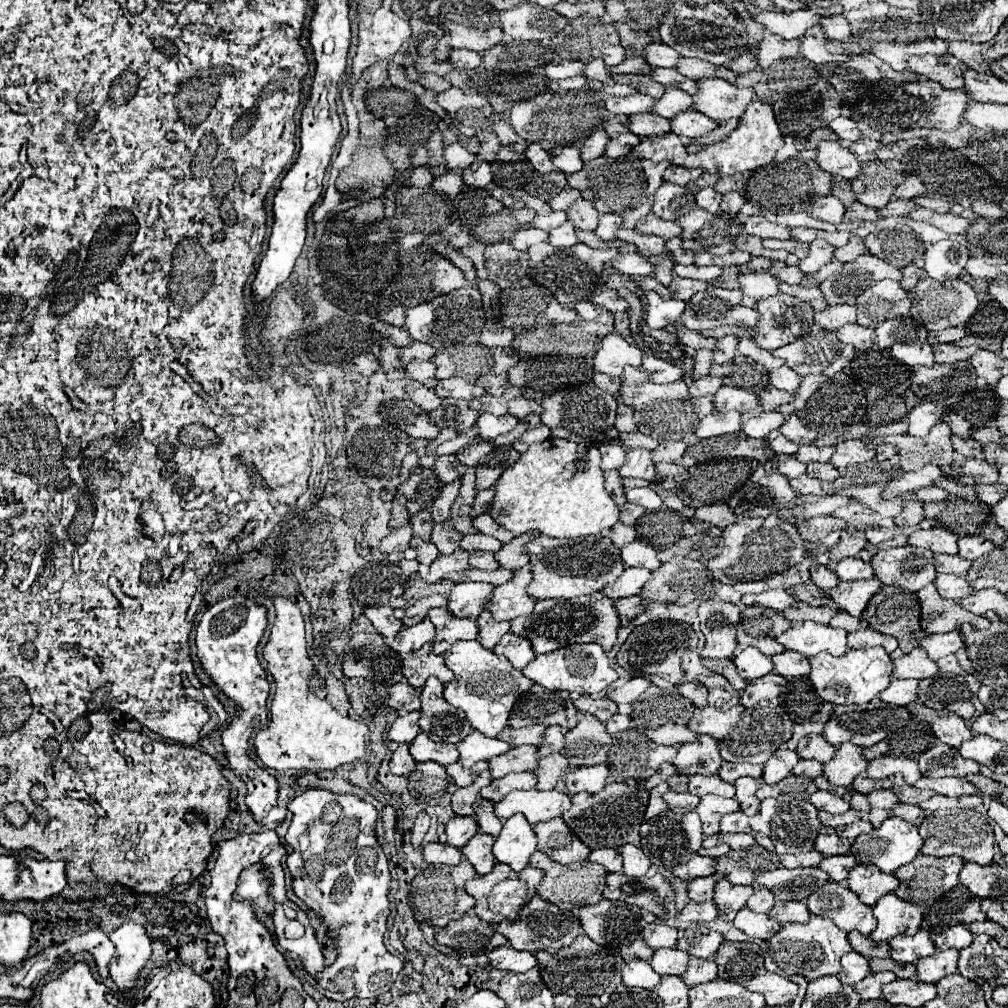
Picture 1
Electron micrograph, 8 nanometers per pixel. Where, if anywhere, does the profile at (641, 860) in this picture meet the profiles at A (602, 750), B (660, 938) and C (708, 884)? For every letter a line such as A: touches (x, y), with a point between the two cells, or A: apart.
A: apart
B: apart
C: apart

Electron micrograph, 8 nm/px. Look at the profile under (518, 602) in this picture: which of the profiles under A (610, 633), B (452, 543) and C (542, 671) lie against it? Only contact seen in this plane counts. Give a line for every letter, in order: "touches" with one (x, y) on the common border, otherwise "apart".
A: touches (528, 614)
B: apart
C: apart

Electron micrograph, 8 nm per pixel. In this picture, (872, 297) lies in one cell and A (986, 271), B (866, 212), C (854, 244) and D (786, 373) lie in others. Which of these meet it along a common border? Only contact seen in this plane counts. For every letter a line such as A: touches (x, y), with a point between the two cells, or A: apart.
A: apart
B: apart
C: apart
D: apart

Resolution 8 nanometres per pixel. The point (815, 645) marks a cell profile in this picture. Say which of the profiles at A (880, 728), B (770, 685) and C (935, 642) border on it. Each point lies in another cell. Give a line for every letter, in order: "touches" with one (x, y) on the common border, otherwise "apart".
A: apart
B: apart
C: apart

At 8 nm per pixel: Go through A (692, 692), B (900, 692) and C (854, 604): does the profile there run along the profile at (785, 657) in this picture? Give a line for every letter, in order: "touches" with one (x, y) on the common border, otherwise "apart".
A: apart
B: apart
C: apart

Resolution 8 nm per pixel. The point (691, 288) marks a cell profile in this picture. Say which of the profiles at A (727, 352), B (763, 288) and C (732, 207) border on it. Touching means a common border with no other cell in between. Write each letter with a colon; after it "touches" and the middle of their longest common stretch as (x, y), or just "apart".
A: apart
B: apart
C: apart

